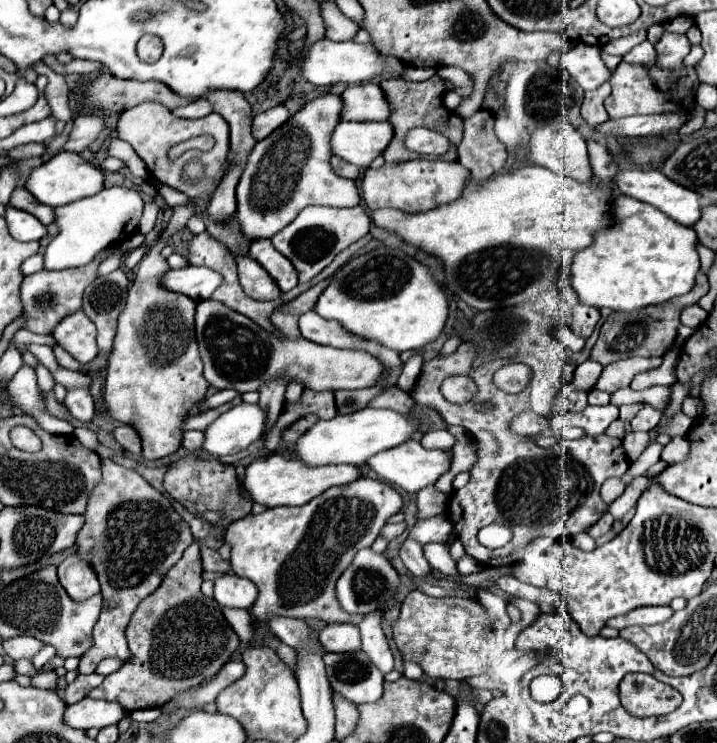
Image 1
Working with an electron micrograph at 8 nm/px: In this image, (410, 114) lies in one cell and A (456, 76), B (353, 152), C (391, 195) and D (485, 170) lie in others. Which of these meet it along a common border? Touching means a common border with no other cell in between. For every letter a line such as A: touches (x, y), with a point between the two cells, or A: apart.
A: touches (440, 77)
B: touches (392, 135)
C: touches (402, 160)
D: touches (463, 133)

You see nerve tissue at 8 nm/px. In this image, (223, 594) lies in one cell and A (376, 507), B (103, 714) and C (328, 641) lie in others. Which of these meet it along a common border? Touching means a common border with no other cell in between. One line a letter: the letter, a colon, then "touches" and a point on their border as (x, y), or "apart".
A: touches (252, 582)
B: apart
C: apart

